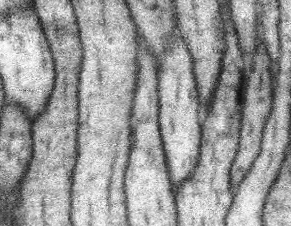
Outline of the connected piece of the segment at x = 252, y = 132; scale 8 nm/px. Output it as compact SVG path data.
M259 24L257 26L258 35L256 36L256 45L251 58L251 68L245 71L243 79L243 88L241 89L242 115L240 118L240 130L238 135L238 148L230 166L230 183L233 192L242 183L243 178L250 169L252 162L259 155L261 142L261 133L263 125L270 111L272 101L272 78L270 75L270 60L267 56Z

